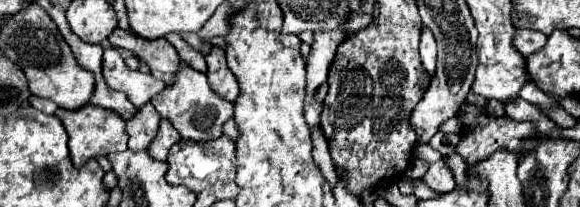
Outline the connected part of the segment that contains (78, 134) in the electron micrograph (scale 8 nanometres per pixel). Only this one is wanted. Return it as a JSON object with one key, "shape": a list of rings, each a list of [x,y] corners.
{"shape":[[[85,104],[83,108],[75,112],[67,112],[59,108],[55,116],[61,120],[69,134],[69,156],[75,168],[81,168],[89,158],[95,158],[99,154],[107,156],[111,152],[123,152],[127,148],[127,132],[125,132],[125,120],[119,118],[111,110],[103,110],[93,104]]]}

